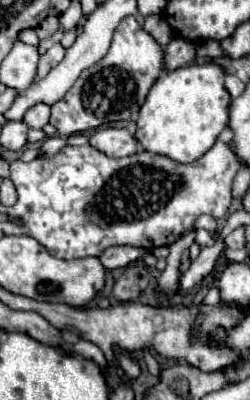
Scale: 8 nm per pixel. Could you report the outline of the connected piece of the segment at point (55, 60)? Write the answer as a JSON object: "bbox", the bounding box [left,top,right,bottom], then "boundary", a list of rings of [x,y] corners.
{"bbox":[38,45,64,77],"boundary":[[[52,45],[52,49],[48,49],[38,63],[38,77],[44,77],[54,65],[58,65],[64,59],[64,47],[62,45]]]}

